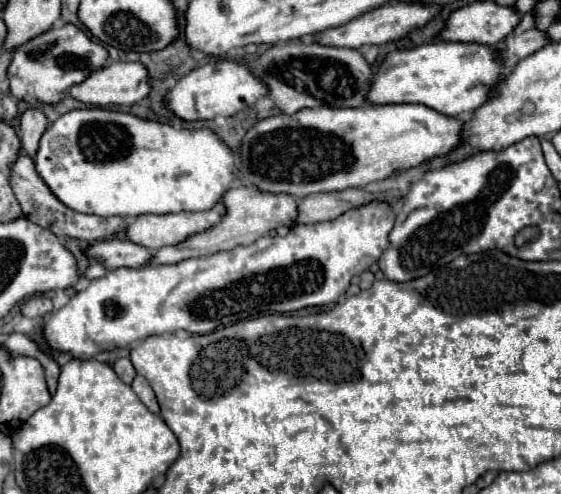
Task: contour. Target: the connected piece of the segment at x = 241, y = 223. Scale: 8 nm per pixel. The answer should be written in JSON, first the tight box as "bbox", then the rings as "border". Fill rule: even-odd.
{"bbox":[151,185,297,265],"border":[[[233,185],[229,187],[223,197],[221,197],[227,213],[221,217],[221,221],[201,233],[193,233],[189,235],[185,241],[177,243],[177,245],[167,245],[161,247],[157,251],[153,251],[151,255],[151,263],[157,265],[175,265],[183,259],[191,259],[191,257],[207,257],[213,255],[217,251],[225,251],[225,249],[233,249],[237,245],[251,245],[253,241],[257,241],[259,237],[267,235],[271,229],[277,229],[279,225],[293,225],[293,219],[297,215],[297,203],[293,197],[279,193],[261,193],[253,187],[245,187],[245,185]]]}

